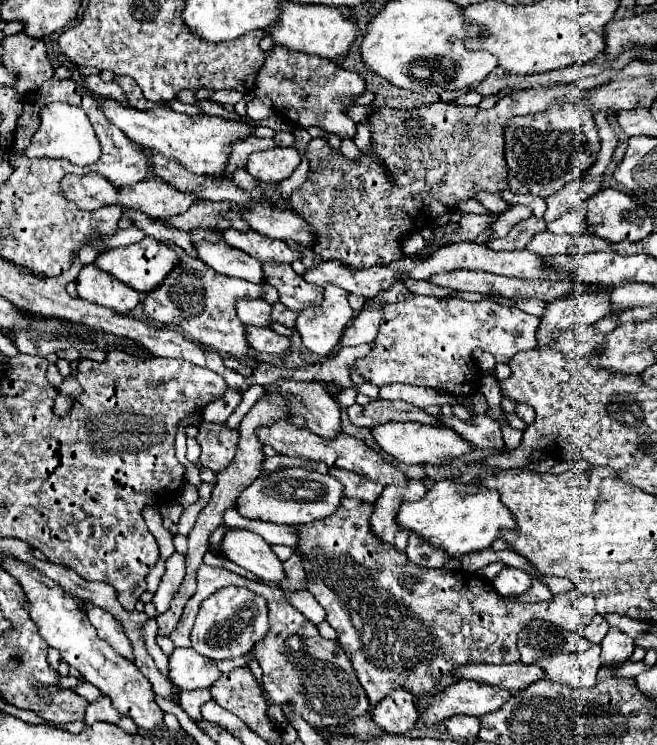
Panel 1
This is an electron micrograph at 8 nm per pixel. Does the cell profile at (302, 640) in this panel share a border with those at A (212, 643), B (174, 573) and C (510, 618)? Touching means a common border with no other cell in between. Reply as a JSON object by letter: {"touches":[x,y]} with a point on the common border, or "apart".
{"A":{"touches":[268,626]},"B":"apart","C":{"touches":[354,672]}}

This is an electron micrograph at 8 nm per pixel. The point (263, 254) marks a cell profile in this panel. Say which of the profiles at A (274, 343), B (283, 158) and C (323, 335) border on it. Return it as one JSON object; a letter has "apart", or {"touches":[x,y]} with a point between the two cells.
{"A":"apart","B":"apart","C":"apart"}

